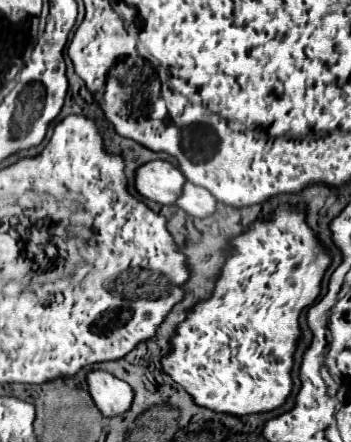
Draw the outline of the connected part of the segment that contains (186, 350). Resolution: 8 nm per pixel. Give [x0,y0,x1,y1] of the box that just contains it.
[162,205,330,417]

